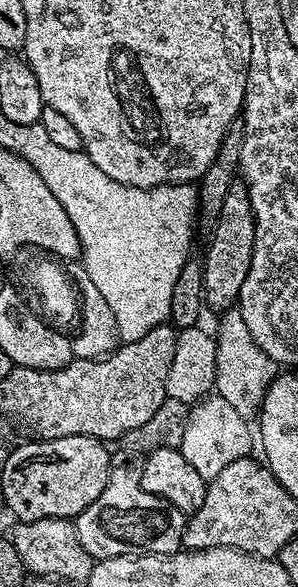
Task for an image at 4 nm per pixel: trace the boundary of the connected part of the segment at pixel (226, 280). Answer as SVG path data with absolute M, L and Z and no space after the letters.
M235 182L228 190L219 216L209 232L210 245L206 248L206 257L200 260L204 274L204 304L209 311L211 308L216 314L222 314L237 305L240 286L244 286L244 278L248 278L248 266L252 266L256 222L245 183Z

